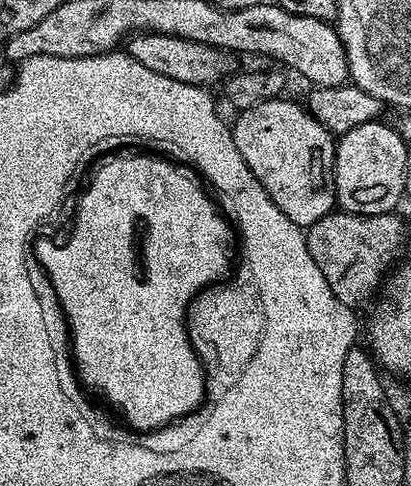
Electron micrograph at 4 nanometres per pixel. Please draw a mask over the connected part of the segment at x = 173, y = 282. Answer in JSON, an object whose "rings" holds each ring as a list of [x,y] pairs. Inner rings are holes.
{"rings":[[[143,151],[108,153],[111,154],[101,158],[91,169],[91,178],[88,179],[87,186],[79,197],[79,206],[75,209],[75,226],[71,229],[71,238],[64,245],[54,245],[47,237],[41,238],[40,241],[38,238],[33,248],[35,258],[47,272],[51,286],[55,288],[59,306],[63,308],[63,315],[67,319],[69,353],[73,358],[73,368],[78,380],[88,390],[91,388],[92,394],[100,393],[123,416],[121,421],[124,426],[135,431],[150,431],[161,429],[165,425],[189,416],[203,404],[207,392],[207,379],[203,365],[187,334],[187,306],[196,293],[201,293],[207,286],[216,284],[228,272],[233,261],[233,229],[194,169],[180,165],[162,155],[148,155]]]}

